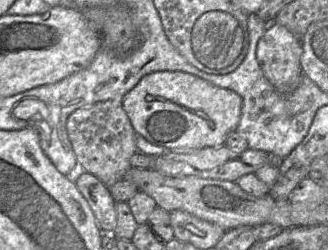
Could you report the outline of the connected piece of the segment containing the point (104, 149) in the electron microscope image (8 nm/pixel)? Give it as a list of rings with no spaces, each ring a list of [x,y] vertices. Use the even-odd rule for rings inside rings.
[[[108,100],[79,108],[69,115],[66,127],[78,168],[93,174],[108,188],[132,168],[130,160],[137,152],[137,133],[120,102]]]

